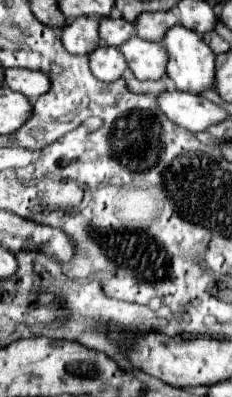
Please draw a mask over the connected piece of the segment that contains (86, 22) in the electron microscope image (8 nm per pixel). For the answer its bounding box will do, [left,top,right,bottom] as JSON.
[61,16,99,54]

